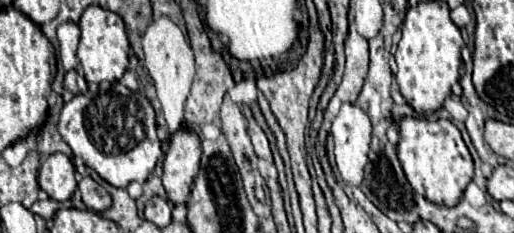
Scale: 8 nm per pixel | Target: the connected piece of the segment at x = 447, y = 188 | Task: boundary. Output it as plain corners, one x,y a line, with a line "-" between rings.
403,118
399,122
399,144
397,144
397,156
401,160
401,166
405,170
405,176
413,190
423,194
427,200
439,206
455,206
467,188
467,184
473,180
473,158
461,138
461,132
451,120
427,120
427,118

